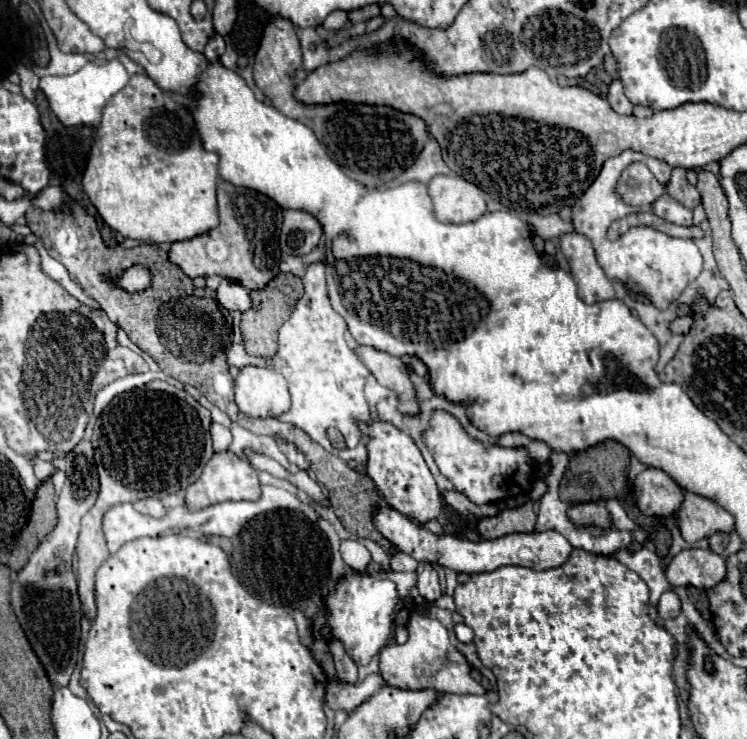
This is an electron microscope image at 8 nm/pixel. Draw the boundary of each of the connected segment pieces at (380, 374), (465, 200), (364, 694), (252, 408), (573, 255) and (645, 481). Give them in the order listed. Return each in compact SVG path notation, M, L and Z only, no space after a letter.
M356 346L356 356L374 374L374 378L380 384L398 392L400 412L404 412L404 414L416 414L418 412L416 390L408 378L406 364L398 356L376 350L372 346Z
M456 174L434 176L428 184L434 214L444 224L466 224L486 214L484 192Z
M380 672L368 674L362 684L340 684L340 682L330 682L326 688L326 704L332 710L344 710L352 712L358 708L364 700L374 696L382 686L386 686L386 680L382 678Z
M242 368L236 378L236 404L252 418L282 416L290 408L286 378L270 368Z
M576 232L564 234L560 236L560 246L570 264L570 272L578 284L580 298L586 304L614 298L614 286L598 264L592 242L586 236Z
M646 468L638 474L634 492L638 508L646 516L672 516L684 500L684 490L658 468Z

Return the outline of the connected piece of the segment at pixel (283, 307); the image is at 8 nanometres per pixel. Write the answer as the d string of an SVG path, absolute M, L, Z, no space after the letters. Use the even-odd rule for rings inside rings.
M278 274L276 278L272 278L266 284L266 288L250 292L252 308L242 314L242 324L240 324L244 346L246 346L248 354L260 356L260 358L272 358L276 354L276 350L278 350L278 344L276 344L278 330L284 324L284 320L292 314L292 310L294 310L302 292L304 292L302 282L300 282L300 288L298 288L298 278L292 276L292 274Z

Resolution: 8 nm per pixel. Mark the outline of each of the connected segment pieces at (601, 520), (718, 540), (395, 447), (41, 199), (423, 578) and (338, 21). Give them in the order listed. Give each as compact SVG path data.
M596 502L570 506L568 518L576 526L594 526L594 528L602 528L602 530L610 530L612 528L612 516L610 516L610 512L604 506L596 504Z
M714 534L708 538L708 544L710 544L710 550L714 554L722 554L728 546L728 534Z
M384 422L368 424L362 430L370 438L368 464L366 464L368 476L376 482L388 506L398 510L402 516L410 518L416 524L424 524L438 518L442 508L442 496L414 440L408 434L400 432L396 426Z
M48 186L38 194L38 198L34 200L34 206L42 208L42 210L56 210L64 204L64 200L66 200L66 196L60 186Z
M432 564L420 568L420 572L418 572L418 590L428 602L434 602L442 596L440 584L438 584L438 574L432 568Z
M334 10L334 12L330 12L330 14L326 16L324 28L328 28L328 30L338 30L338 28L342 28L342 26L346 24L346 20L348 20L348 16L346 16L344 10Z

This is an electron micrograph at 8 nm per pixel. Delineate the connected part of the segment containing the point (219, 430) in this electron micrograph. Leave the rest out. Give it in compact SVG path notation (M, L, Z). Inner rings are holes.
M212 422L210 424L210 434L212 434L212 442L214 442L214 452L224 452L228 450L230 442L232 442L232 434L226 426Z

